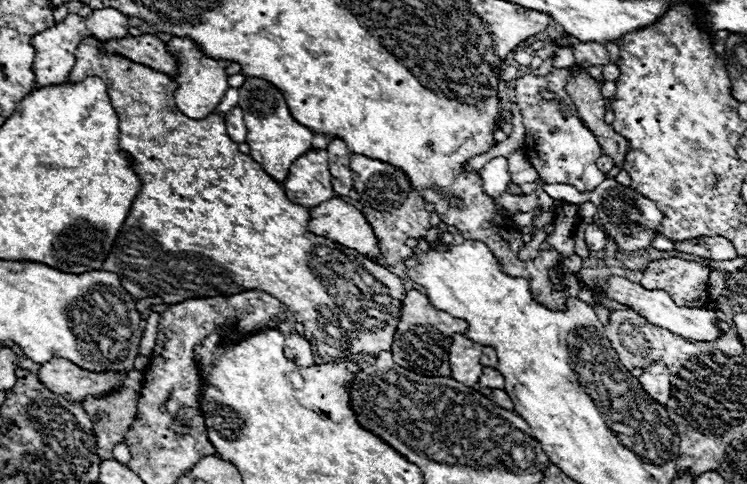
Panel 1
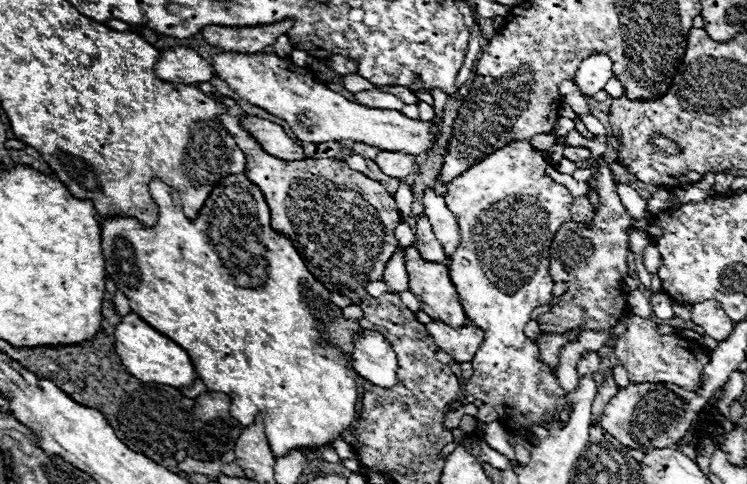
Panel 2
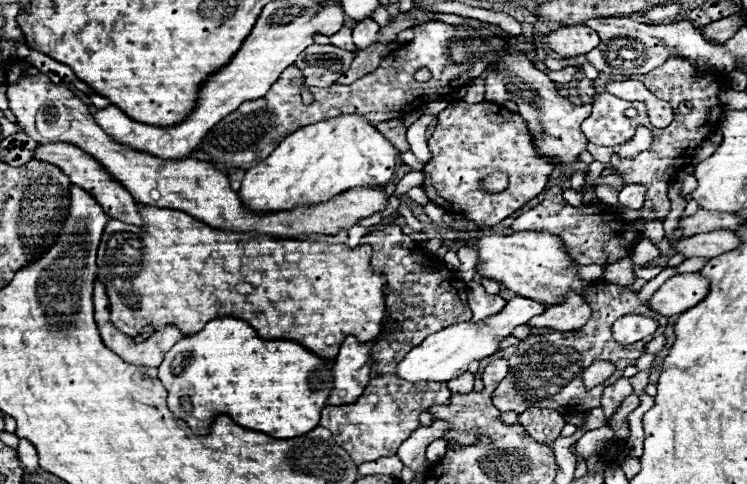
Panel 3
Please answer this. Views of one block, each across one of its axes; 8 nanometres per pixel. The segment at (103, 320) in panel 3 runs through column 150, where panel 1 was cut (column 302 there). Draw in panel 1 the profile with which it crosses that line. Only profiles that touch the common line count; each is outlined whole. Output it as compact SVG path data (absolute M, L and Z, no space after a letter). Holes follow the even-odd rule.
M290 332L286 336L286 358L298 366L314 366L312 344L306 338L302 338L300 334Z

